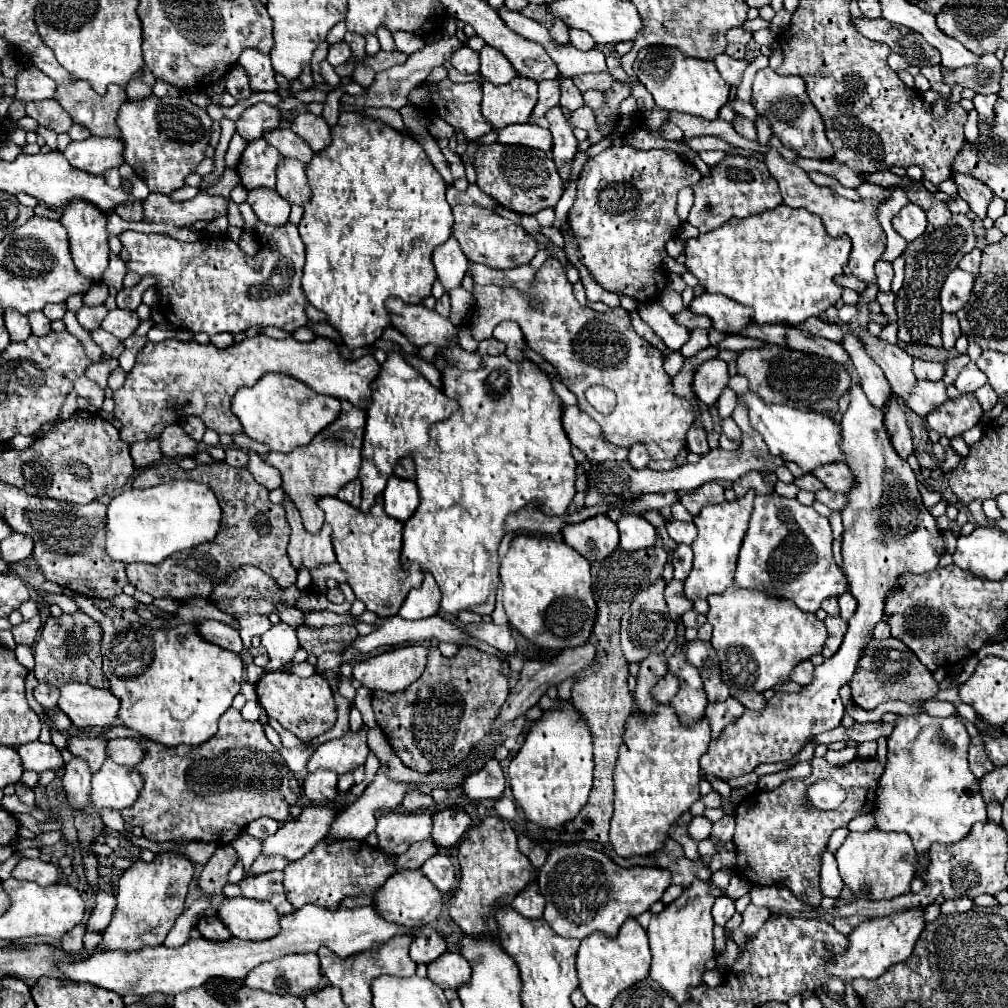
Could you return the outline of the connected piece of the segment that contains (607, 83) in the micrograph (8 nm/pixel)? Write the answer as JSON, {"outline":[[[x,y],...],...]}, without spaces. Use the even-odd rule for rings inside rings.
{"outline":[[[582,74],[582,76],[576,76],[572,80],[582,93],[590,89],[605,92],[608,87],[612,87],[614,82],[611,74]]]}

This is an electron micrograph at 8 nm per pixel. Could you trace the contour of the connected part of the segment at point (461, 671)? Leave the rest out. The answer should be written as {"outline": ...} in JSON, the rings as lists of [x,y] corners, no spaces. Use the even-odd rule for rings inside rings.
{"outline":[[[432,646],[428,652],[428,664],[424,674],[402,692],[374,692],[372,708],[384,736],[408,768],[418,772],[440,772],[462,762],[470,754],[472,746],[488,734],[490,724],[498,716],[508,696],[508,690],[508,680],[500,674],[500,656],[480,652],[472,646],[460,646],[456,656],[446,658],[440,654],[438,648]]]}

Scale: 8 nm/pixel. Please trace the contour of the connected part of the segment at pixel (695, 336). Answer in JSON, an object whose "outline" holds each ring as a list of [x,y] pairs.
{"outline":[[[694,329],[690,332],[690,340],[682,346],[682,354],[684,356],[694,356],[694,354],[698,354],[700,350],[704,350],[708,346],[710,346],[708,332],[704,329]]]}

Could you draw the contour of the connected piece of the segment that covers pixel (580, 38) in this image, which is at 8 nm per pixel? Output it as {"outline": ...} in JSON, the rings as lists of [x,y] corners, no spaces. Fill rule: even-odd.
{"outline":[[[570,30],[570,44],[578,50],[592,50],[596,46],[592,36],[582,32],[582,30]]]}

